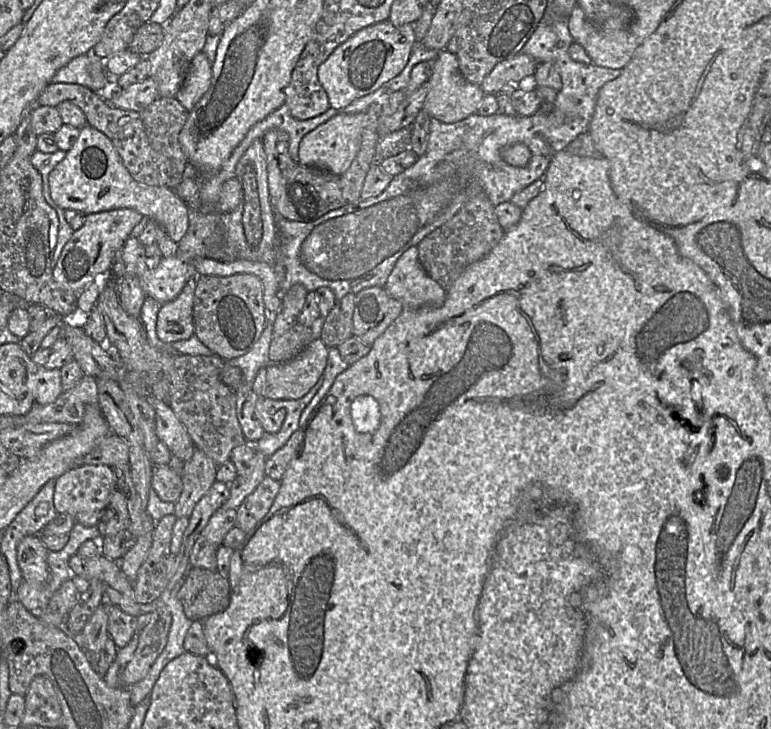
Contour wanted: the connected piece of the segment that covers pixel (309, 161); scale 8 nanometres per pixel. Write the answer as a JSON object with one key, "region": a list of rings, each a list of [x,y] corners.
{"region":[[[340,112],[333,116],[302,138],[298,152],[298,163],[342,175],[348,170],[360,149],[361,136],[367,126],[367,119],[366,112],[355,114]]]}

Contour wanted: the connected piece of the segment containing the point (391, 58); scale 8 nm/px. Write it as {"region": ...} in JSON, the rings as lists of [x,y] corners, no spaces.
{"region":[[[389,20],[362,28],[340,44],[319,66],[318,79],[327,92],[330,107],[343,109],[355,99],[373,93],[406,66],[416,37],[413,24],[395,26]]]}

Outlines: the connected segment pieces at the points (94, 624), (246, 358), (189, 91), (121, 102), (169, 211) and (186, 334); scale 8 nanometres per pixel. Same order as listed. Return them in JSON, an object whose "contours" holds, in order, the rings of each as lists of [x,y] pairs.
{"contours":[[[[104,604],[96,608],[81,632],[73,637],[85,652],[90,650],[101,651],[110,637],[108,633],[108,614]]],[[[266,320],[265,328],[259,339],[248,352],[235,358],[224,359],[230,365],[237,366],[242,370],[246,384],[251,385],[258,371],[270,364],[269,346],[272,338],[273,323],[268,323]]],[[[201,51],[192,59],[187,75],[175,98],[190,112],[209,89],[211,78],[212,63]]],[[[147,77],[142,82],[100,95],[115,108],[141,113],[159,97],[159,92],[157,83],[151,77]]],[[[86,124],[65,158],[50,172],[52,200],[63,210],[72,209],[84,215],[101,211],[129,208],[158,224],[176,244],[188,229],[189,207],[174,190],[135,181],[111,140]]],[[[189,279],[178,296],[160,304],[156,321],[156,335],[165,343],[186,340],[194,334],[193,299],[195,279]]]]}

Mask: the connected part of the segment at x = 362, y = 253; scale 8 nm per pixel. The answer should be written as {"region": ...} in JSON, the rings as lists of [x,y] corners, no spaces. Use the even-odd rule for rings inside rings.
{"region":[[[542,19],[519,52],[529,55],[538,64],[552,63],[560,73],[562,88],[557,92],[552,111],[544,113],[539,109],[531,116],[508,116],[497,113],[480,116],[475,113],[456,123],[444,123],[431,117],[426,152],[419,156],[411,167],[393,176],[388,187],[378,196],[354,204],[345,204],[310,222],[279,218],[275,213],[278,259],[272,267],[278,277],[278,295],[281,297],[295,284],[303,285],[307,292],[328,287],[333,291],[335,300],[340,300],[348,293],[357,294],[365,288],[384,287],[397,259],[408,248],[417,246],[425,236],[449,221],[468,199],[469,188],[472,185],[480,185],[491,203],[496,206],[509,202],[515,193],[541,179],[553,154],[565,150],[577,136],[588,132],[599,90],[605,83],[616,79],[622,73],[621,69],[574,61],[568,52],[573,42],[568,19],[553,22]],[[515,143],[525,144],[531,151],[531,159],[525,167],[512,166],[501,157],[501,151]]]}

